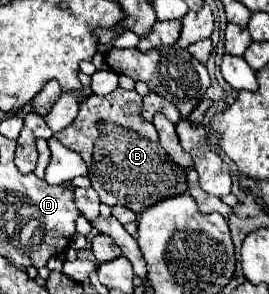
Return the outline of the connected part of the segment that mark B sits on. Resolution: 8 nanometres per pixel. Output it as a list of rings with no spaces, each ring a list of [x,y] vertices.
[[[121,87],[109,95],[89,95],[79,105],[75,121],[55,133],[57,141],[79,153],[87,163],[89,179],[101,203],[109,207],[125,205],[135,213],[187,191],[185,169],[173,163],[159,145],[153,123],[147,123],[139,113],[141,101],[143,97],[137,91],[125,91]]]

